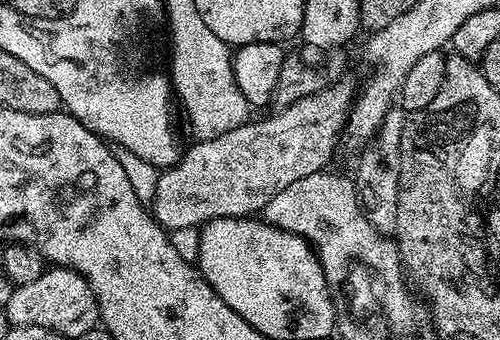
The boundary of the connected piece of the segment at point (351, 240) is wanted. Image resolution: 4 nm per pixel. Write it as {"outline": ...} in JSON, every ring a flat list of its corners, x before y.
{"outline":[[327,169,316,171,311,173,311,177,303,177,303,181,295,181,295,185,287,185,287,189,275,193,275,197,267,201,263,219,272,227,306,239,317,252,327,285,337,289,346,286,354,264,371,265,378,258,393,259,393,247,378,240,371,221,367,221,361,210,361,200,357,198,354,180,330,173]]}

